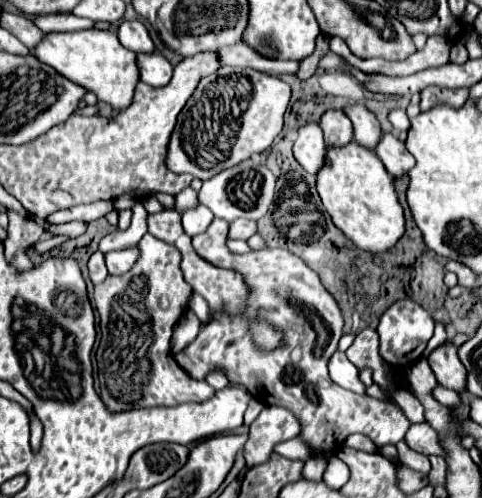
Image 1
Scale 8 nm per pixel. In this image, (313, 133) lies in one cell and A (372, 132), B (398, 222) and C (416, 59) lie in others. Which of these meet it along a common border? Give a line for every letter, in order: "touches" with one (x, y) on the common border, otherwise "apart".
A: apart
B: touches (324, 162)
C: apart

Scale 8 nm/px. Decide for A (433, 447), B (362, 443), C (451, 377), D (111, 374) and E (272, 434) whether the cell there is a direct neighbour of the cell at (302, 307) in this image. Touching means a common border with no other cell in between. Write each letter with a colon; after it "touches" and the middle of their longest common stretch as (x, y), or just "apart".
A: touches (406, 431)
B: touches (361, 434)
C: apart
D: touches (184, 370)
E: touches (285, 408)

